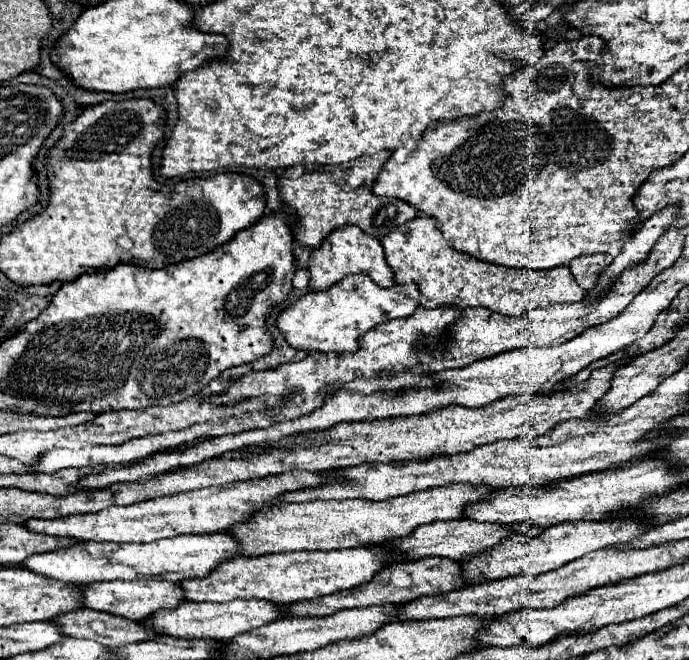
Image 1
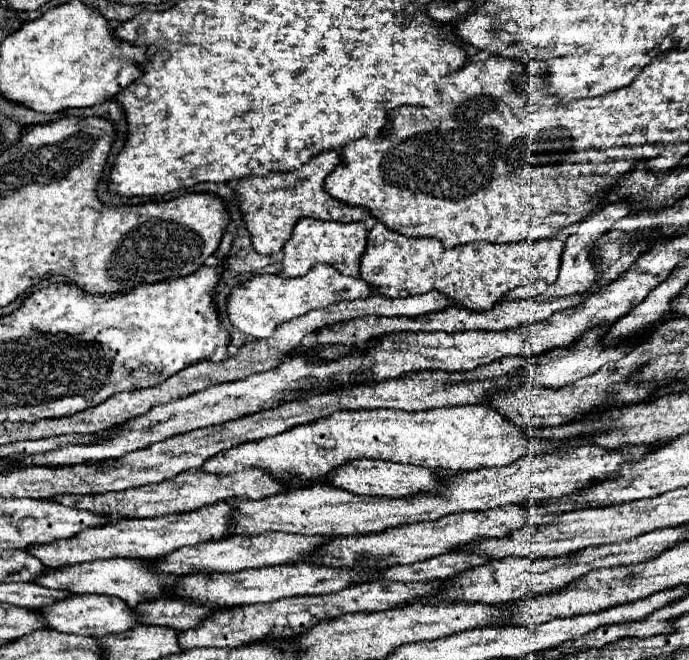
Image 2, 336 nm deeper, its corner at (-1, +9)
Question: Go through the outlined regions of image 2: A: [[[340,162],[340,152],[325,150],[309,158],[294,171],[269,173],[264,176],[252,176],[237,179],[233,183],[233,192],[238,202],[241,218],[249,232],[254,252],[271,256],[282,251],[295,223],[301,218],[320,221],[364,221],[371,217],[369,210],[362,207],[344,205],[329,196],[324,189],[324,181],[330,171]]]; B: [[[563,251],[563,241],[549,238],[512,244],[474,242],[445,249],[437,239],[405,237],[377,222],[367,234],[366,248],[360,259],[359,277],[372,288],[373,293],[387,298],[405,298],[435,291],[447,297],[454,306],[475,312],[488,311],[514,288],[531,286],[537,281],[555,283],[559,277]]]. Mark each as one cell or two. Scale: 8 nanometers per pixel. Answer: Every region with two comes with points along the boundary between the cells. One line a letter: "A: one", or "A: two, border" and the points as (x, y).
A: one
B: one

